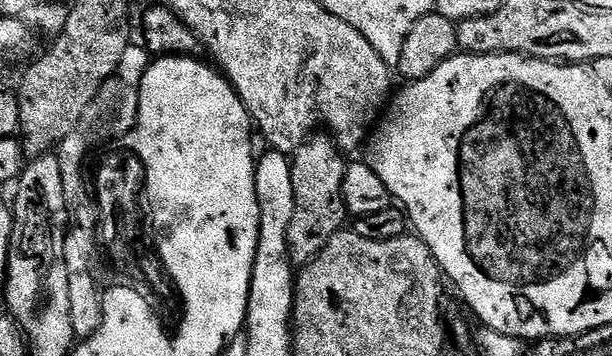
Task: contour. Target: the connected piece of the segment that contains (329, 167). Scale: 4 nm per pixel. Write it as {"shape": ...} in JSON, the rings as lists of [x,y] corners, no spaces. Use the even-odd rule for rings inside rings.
{"shape":[[[310,136],[291,157],[291,183],[295,183],[295,215],[289,228],[289,259],[297,267],[313,262],[323,251],[323,247],[327,247],[333,234],[346,228],[343,175],[347,161],[342,150],[328,136],[317,136]]]}

